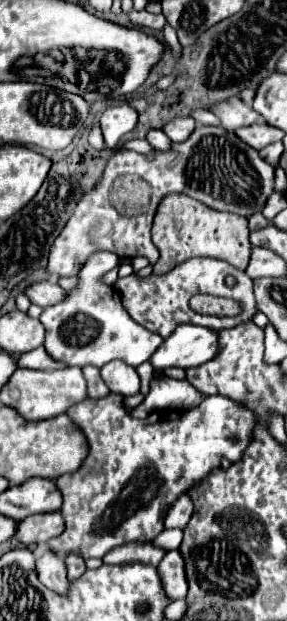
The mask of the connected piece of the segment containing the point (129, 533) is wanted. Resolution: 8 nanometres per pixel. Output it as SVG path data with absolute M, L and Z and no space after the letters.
M110 393L102 399L84 399L82 403L70 407L68 415L76 419L76 425L84 431L90 443L90 455L82 467L74 473L62 475L56 479L58 489L62 491L62 515L66 517L66 531L46 543L46 547L58 557L70 553L80 555L82 559L104 557L110 549L126 545L132 541L152 541L162 527L162 511L166 511L168 491L170 503L178 499L188 487L204 479L212 469L220 467L222 457L230 463L238 461L244 453L244 447L250 443L254 417L244 405L228 401L222 395L206 397L198 407L190 411L154 411L146 419L134 419L128 415L122 403L122 395Z

